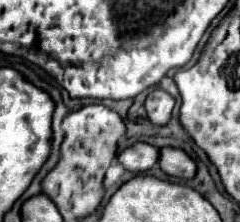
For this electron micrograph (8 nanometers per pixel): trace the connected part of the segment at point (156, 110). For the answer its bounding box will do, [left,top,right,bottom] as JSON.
[146,89,176,125]

